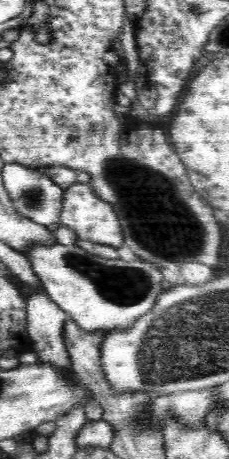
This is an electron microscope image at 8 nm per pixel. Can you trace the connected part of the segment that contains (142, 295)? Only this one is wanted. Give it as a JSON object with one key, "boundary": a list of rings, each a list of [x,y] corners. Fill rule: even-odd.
{"boundary":[[[53,244],[53,246],[35,246],[30,252],[23,252],[25,258],[31,261],[31,267],[35,275],[39,277],[41,285],[46,290],[50,299],[70,314],[73,319],[85,332],[95,332],[102,330],[113,332],[113,330],[127,330],[135,324],[135,320],[141,315],[151,312],[151,308],[157,302],[157,296],[161,290],[165,290],[165,279],[158,267],[150,262],[122,259],[106,259],[85,252],[76,244],[63,246]]]}

